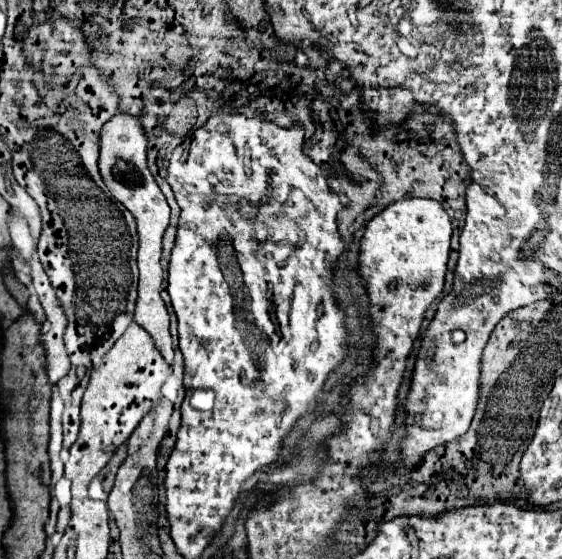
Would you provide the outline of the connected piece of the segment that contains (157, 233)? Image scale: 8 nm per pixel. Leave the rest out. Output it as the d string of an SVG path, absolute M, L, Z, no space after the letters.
M116 113L100 131L100 175L104 177L104 183L108 185L110 193L134 215L138 223L138 237L140 237L140 249L138 249L138 269L140 269L140 285L138 285L138 301L136 301L136 315L134 321L144 327L152 339L156 341L156 347L164 355L168 363L174 359L172 351L172 337L168 331L168 311L160 297L160 287L164 281L164 271L160 267L160 251L162 251L162 237L170 223L170 207L166 203L164 193L160 191L154 175L148 169L148 137L142 127L142 121L138 115L132 113Z

